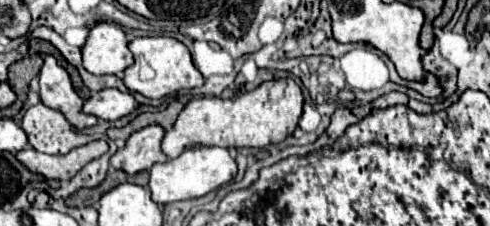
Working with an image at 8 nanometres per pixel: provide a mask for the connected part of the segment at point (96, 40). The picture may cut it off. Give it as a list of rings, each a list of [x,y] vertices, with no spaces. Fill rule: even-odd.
[[[100,21],[90,27],[82,57],[86,71],[94,75],[116,75],[134,63],[122,27],[112,21]]]

